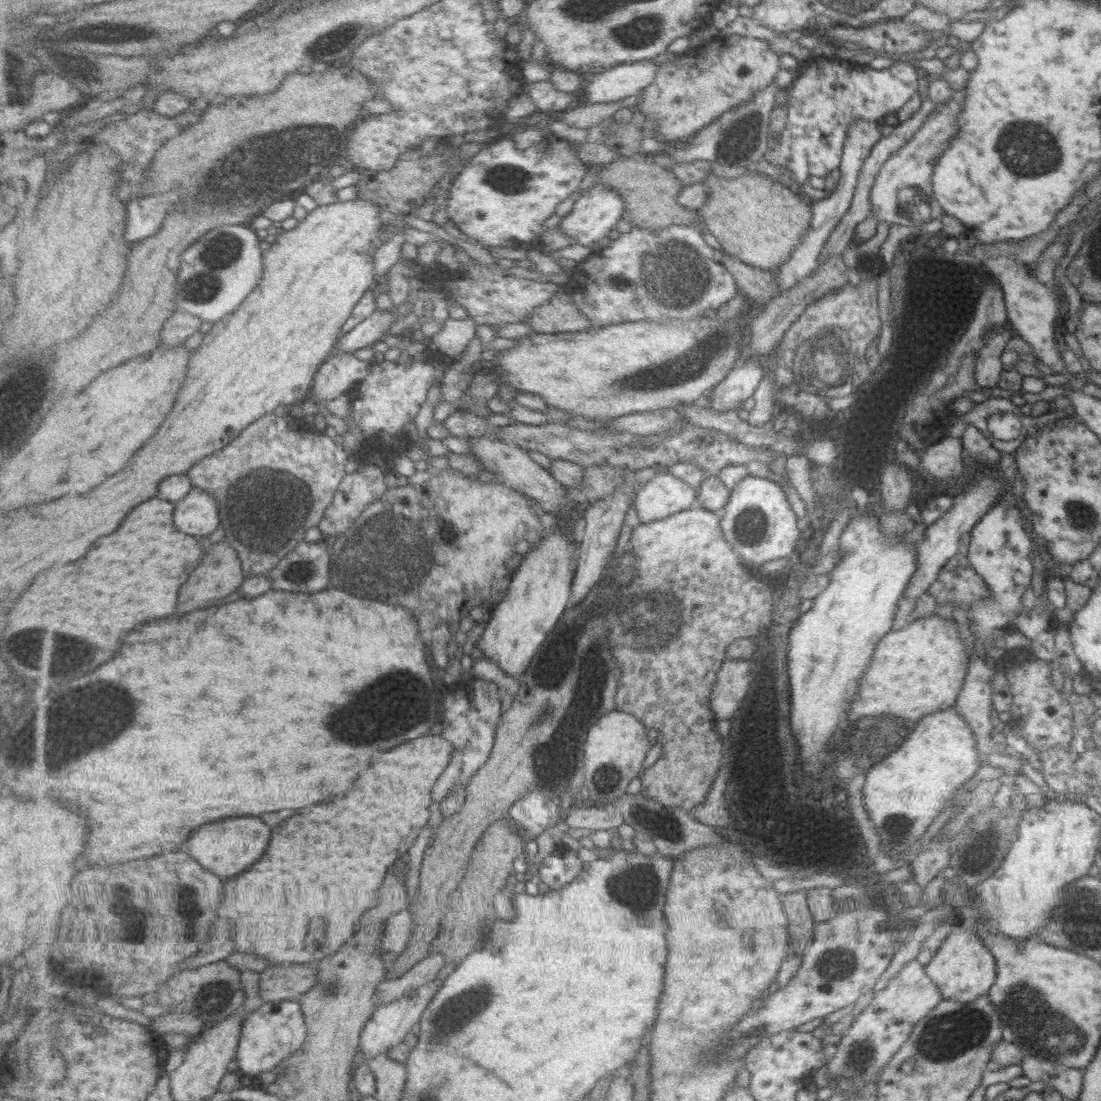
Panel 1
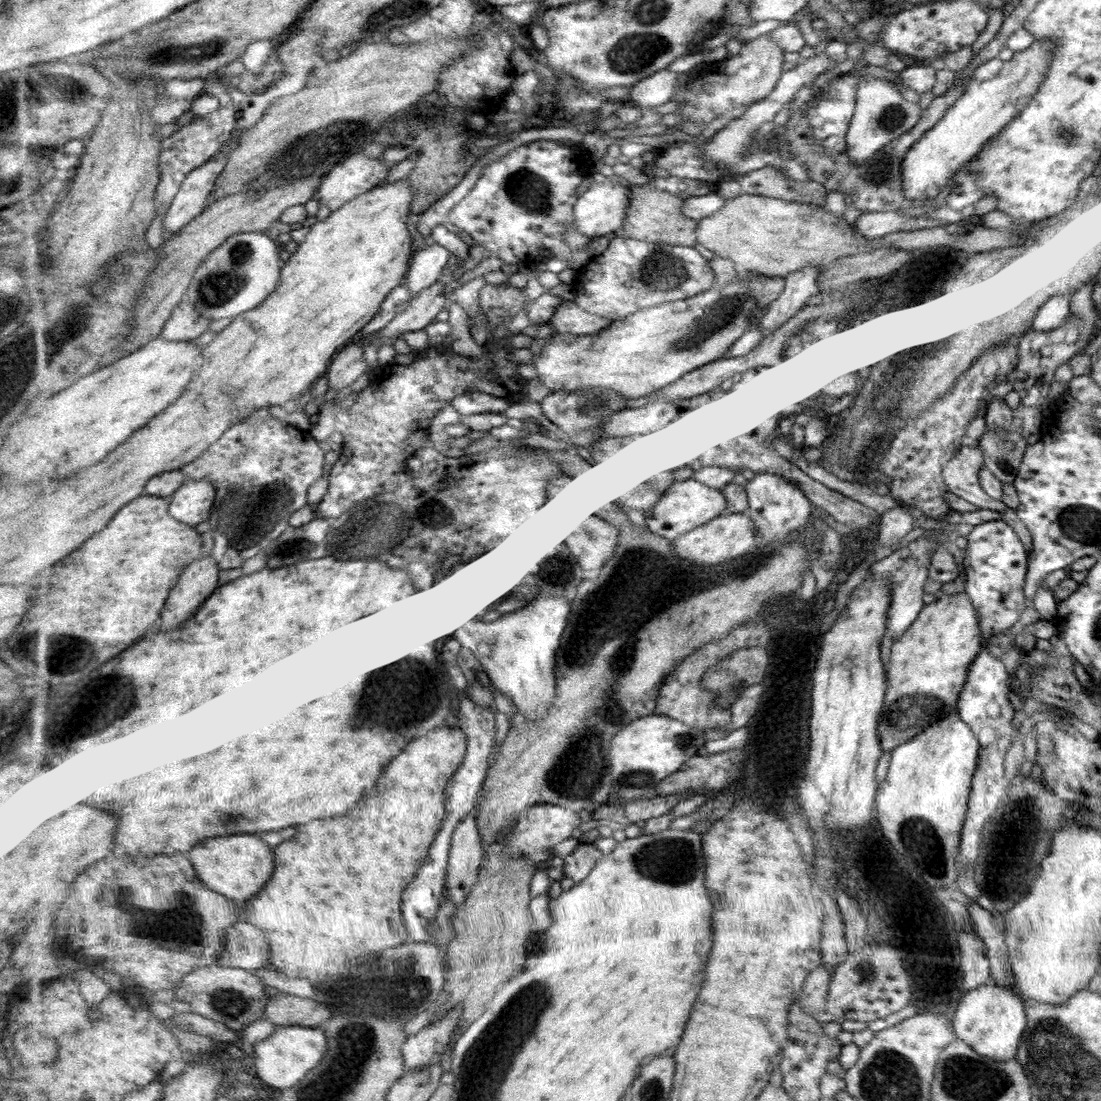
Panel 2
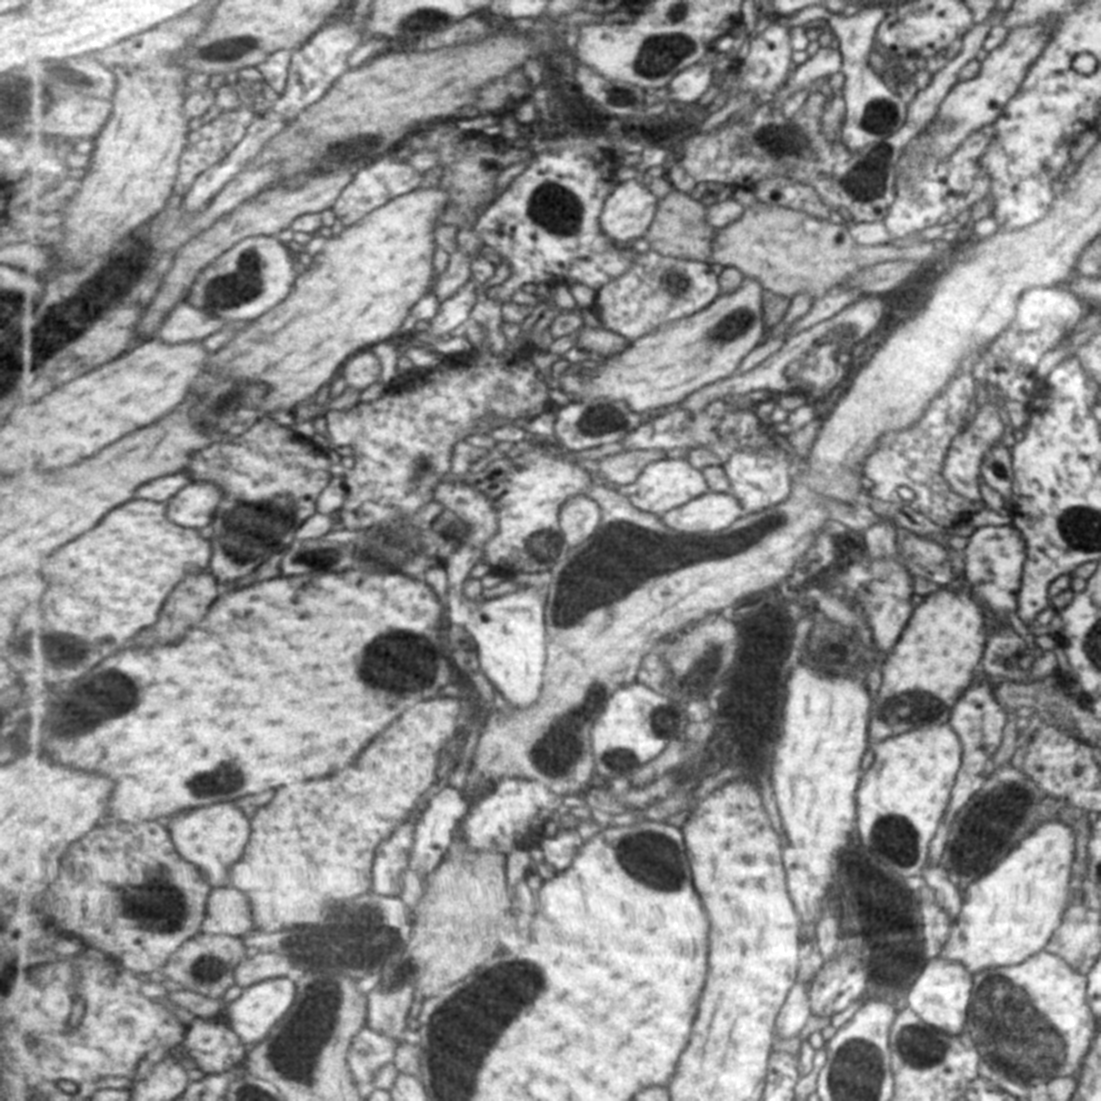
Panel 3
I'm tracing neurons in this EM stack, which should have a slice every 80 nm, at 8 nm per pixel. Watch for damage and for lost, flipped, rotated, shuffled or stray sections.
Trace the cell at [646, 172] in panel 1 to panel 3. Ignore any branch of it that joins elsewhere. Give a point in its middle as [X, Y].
[679, 230]

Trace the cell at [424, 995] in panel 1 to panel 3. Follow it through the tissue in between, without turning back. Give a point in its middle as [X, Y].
[371, 1051]

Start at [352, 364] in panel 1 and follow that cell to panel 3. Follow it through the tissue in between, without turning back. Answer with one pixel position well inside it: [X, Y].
[364, 369]

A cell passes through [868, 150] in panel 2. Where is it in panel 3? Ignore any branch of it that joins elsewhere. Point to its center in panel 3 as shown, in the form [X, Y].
[871, 113]

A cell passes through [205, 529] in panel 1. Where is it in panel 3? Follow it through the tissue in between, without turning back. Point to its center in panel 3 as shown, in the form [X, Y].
[195, 507]

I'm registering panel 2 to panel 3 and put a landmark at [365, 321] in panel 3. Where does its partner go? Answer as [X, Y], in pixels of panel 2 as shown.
[349, 310]

